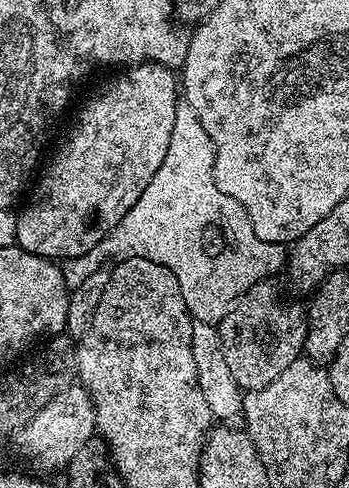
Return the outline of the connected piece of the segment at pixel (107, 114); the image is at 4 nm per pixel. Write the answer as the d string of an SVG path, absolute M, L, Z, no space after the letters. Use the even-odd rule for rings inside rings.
M140 62L129 67L107 90L90 98L78 110L74 127L66 139L45 159L32 189L30 203L18 214L16 245L21 250L39 254L42 258L65 260L87 254L100 240L124 220L124 212L140 200L140 192L148 188L148 180L156 176L156 168L164 164L168 144L172 141L172 124L176 121L176 108L180 101L180 82L175 71L155 62Z

